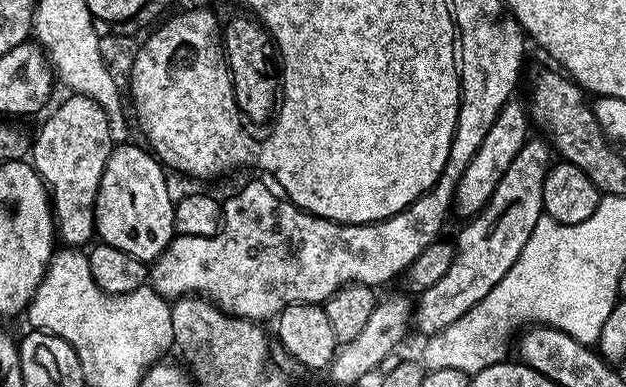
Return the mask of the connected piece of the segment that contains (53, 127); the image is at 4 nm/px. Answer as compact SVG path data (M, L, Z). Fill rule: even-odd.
M77 93L67 97L42 124L37 138L35 134L32 139L31 165L49 192L60 241L62 238L65 241L62 243L69 248L85 248L95 238L97 193L103 180L103 168L107 168L109 153L115 143L108 128L107 112L95 99Z

